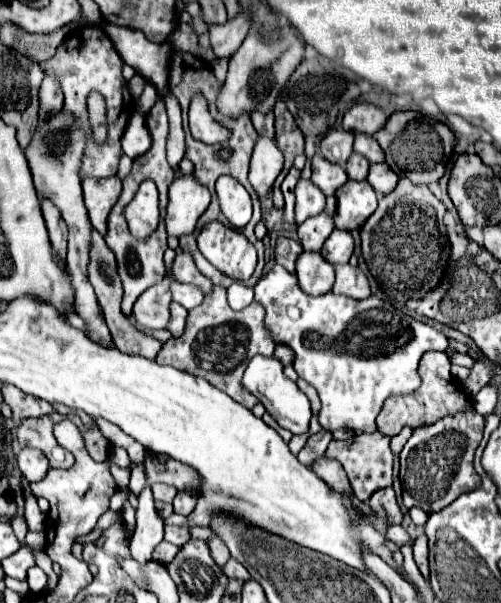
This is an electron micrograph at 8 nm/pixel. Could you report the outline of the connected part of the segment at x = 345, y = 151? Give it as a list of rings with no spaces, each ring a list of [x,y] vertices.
[[[332,128],[326,132],[326,136],[320,142],[322,156],[330,162],[344,166],[352,154],[352,142],[354,142],[354,132]]]

